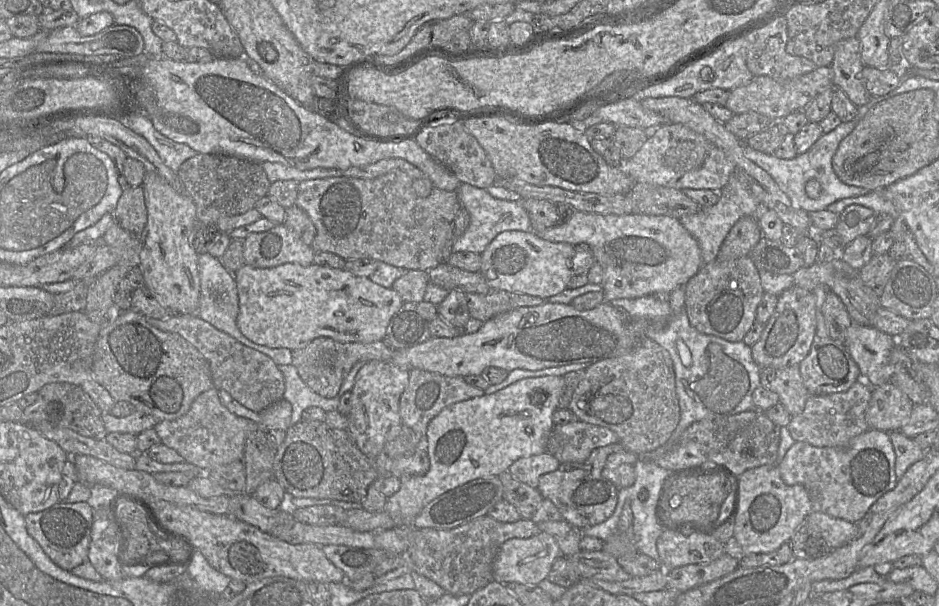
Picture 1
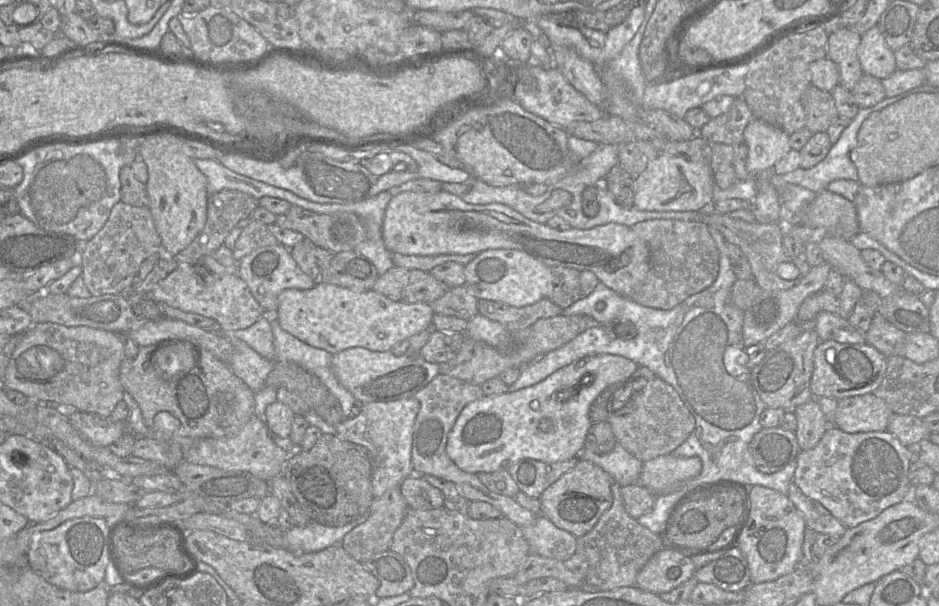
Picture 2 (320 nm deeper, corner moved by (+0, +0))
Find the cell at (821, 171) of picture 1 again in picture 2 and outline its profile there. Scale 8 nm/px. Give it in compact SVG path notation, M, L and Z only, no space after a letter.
M886 97L872 107L860 108L821 162L809 169L800 167L789 173L778 175L778 180L801 186L815 193L825 190L834 180L858 181L857 168L850 158L850 152L857 144L858 131L870 114L890 104L892 104L892 98Z

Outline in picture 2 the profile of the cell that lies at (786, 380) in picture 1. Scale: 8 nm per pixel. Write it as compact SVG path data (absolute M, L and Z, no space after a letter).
M816 398L797 406L793 413L797 419L795 431L801 450L813 448L830 426Z

